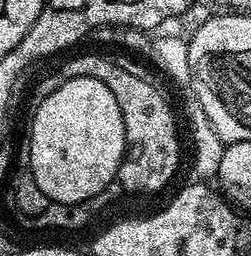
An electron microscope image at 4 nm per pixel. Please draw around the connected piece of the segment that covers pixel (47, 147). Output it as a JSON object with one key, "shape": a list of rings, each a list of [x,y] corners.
{"shape":[[[75,78],[56,88],[47,99],[32,110],[33,126],[29,129],[29,164],[40,190],[52,202],[75,205],[99,195],[117,175],[121,158],[125,155],[125,131],[123,115],[115,96],[99,79]]]}

